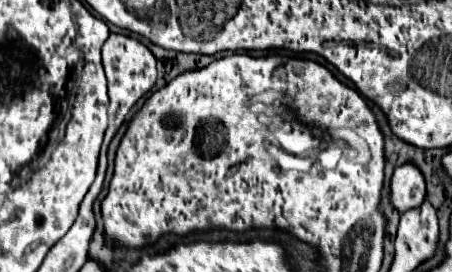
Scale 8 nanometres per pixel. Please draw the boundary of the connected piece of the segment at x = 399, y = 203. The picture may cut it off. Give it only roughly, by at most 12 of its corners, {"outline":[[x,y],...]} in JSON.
{"outline":[[405,163],[391,177],[389,199],[399,213],[425,201],[425,179]]}

